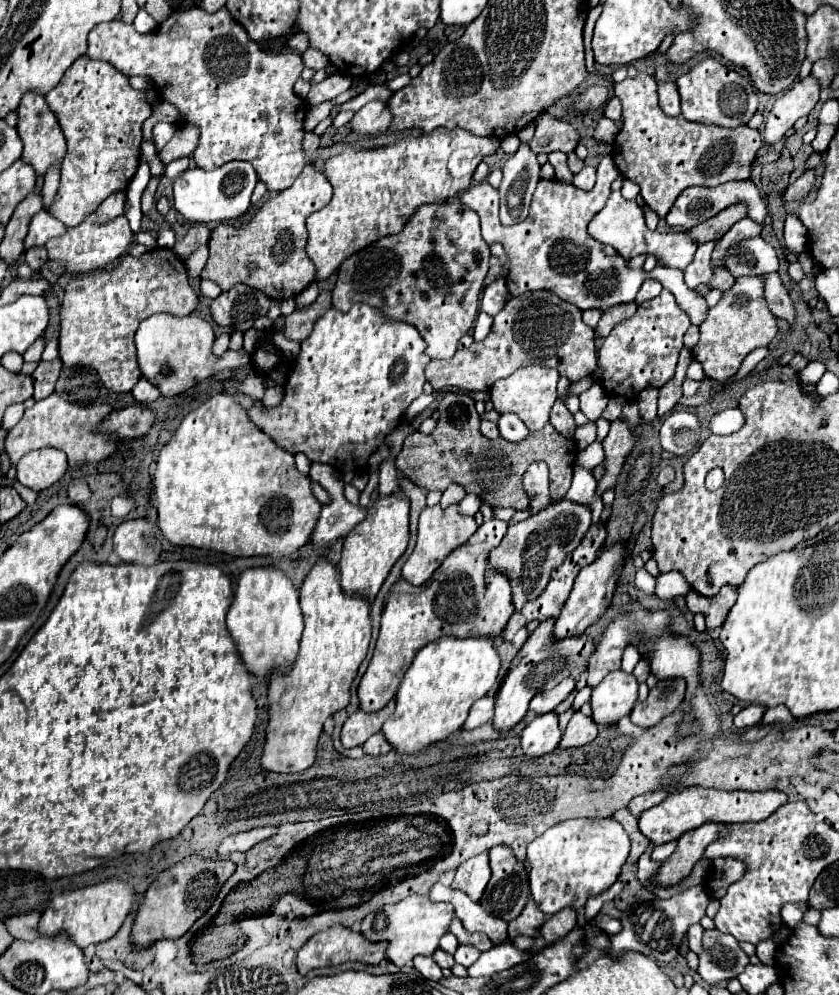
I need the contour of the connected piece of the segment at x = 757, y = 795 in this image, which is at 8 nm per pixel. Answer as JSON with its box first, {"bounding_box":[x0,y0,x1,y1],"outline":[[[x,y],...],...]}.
{"bounding_box":[639,785,787,843],"outline":[[[691,785],[675,793],[669,793],[665,801],[661,801],[657,807],[643,811],[639,815],[639,829],[653,843],[667,843],[671,839],[679,839],[681,833],[699,827],[705,819],[717,819],[719,823],[759,821],[769,817],[775,809],[779,809],[785,803],[787,803],[787,795],[777,789],[749,793],[749,791],[719,791],[701,785]]]}

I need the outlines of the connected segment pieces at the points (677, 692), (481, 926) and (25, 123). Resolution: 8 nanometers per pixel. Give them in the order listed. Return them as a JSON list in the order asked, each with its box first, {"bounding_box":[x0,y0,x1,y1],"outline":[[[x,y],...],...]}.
[{"bounding_box":[631,679,685,729],"outline":[[[665,679],[659,681],[645,701],[637,701],[631,711],[631,721],[641,729],[653,727],[665,715],[673,713],[685,695],[685,681],[683,679]]]},{"bounding_box":[429,883,507,943],"outline":[[[437,883],[431,889],[429,897],[433,901],[449,901],[449,903],[453,903],[455,915],[461,919],[461,923],[465,925],[467,931],[471,931],[471,933],[481,931],[481,933],[489,935],[493,939],[493,943],[499,943],[499,941],[507,939],[507,923],[501,921],[501,919],[495,919],[489,913],[485,913],[481,909],[481,905],[471,901],[463,891],[457,891],[457,889],[449,887],[449,885]]]},{"bounding_box":[17,91,65,173],"outline":[[[29,91],[23,95],[19,107],[17,107],[17,133],[23,141],[23,155],[27,163],[35,167],[37,173],[45,173],[55,161],[61,161],[65,157],[65,135],[63,129],[51,111],[51,107],[45,103],[45,95],[39,95],[37,91]]]}]

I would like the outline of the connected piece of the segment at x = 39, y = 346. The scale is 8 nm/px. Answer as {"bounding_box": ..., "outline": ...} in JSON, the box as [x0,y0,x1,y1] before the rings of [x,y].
{"bounding_box":[23,335,45,361],"outline":[[[41,335],[37,339],[37,343],[33,343],[25,353],[23,353],[23,359],[25,361],[39,361],[41,359],[41,353],[43,353],[43,347],[45,347],[45,337]]]}

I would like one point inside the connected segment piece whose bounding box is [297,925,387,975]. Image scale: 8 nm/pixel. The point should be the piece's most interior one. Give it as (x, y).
(335, 945)

